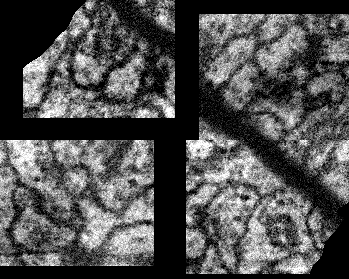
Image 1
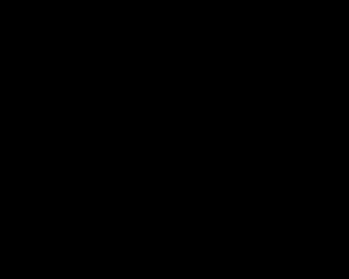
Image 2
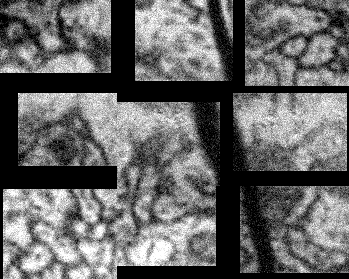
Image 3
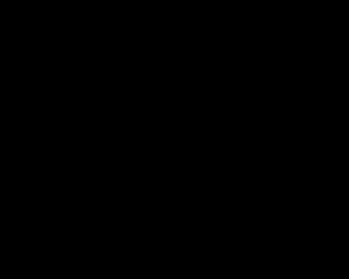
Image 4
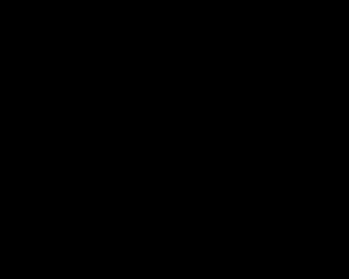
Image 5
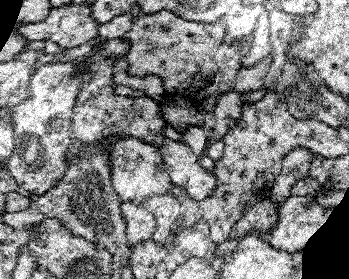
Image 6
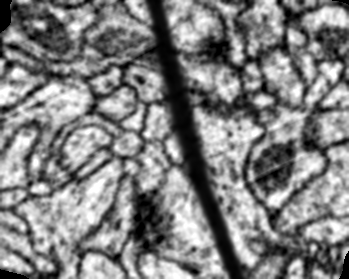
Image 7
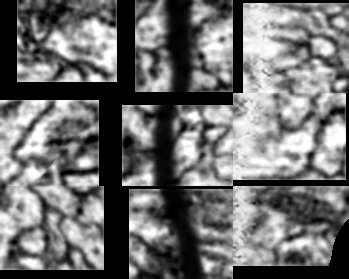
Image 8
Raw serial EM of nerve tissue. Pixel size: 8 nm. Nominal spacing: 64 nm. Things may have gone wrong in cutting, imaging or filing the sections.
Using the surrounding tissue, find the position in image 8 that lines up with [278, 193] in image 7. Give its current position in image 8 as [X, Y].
[57, 115]

